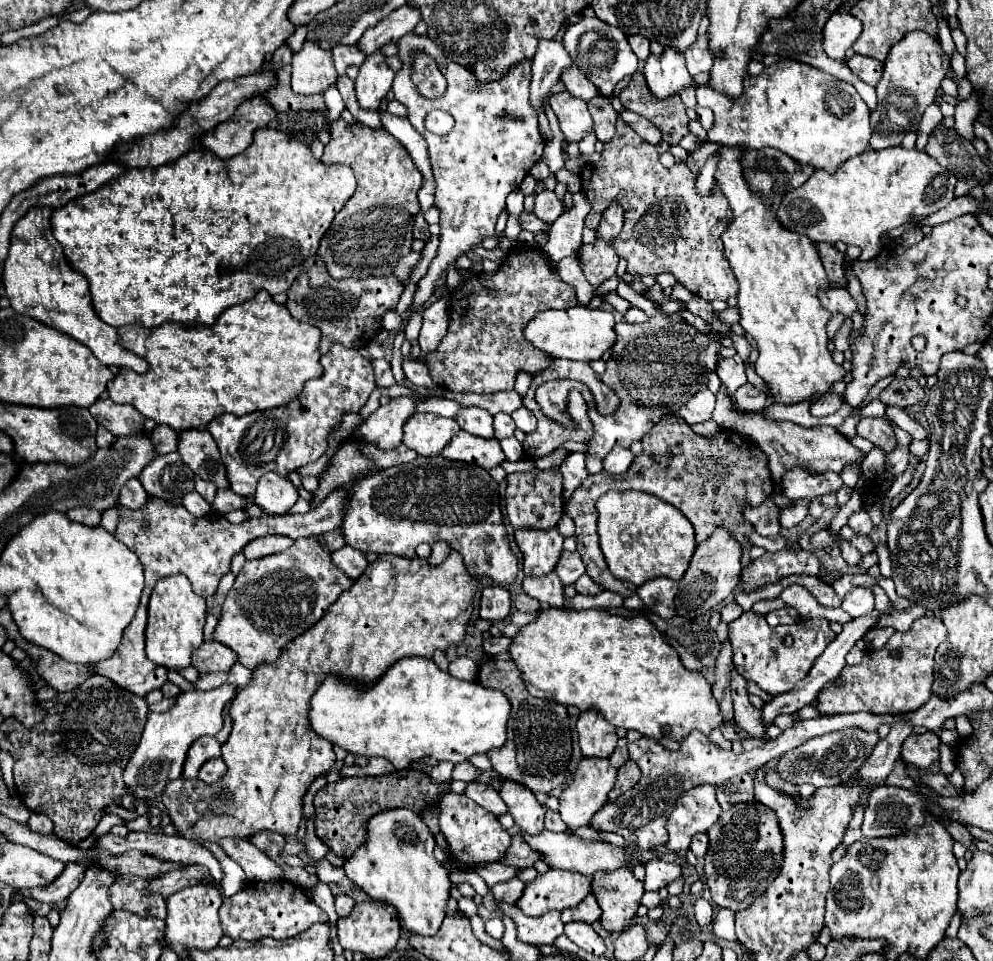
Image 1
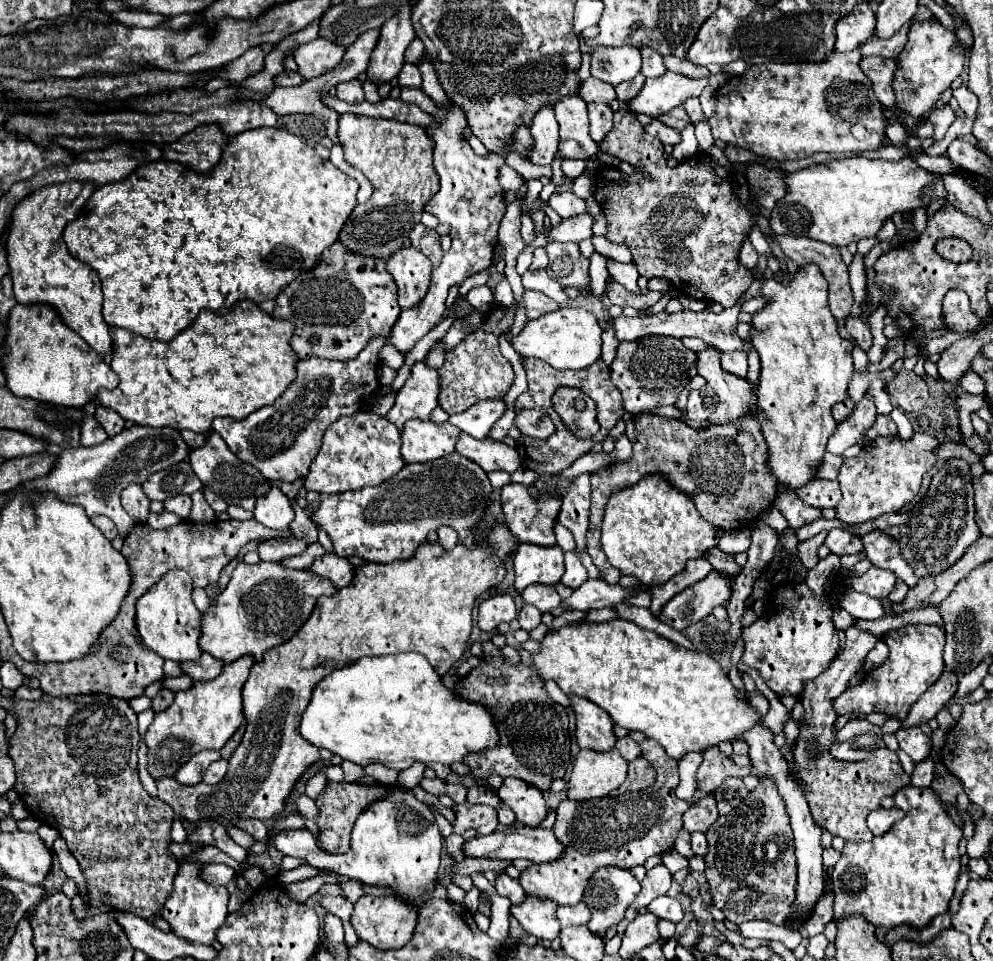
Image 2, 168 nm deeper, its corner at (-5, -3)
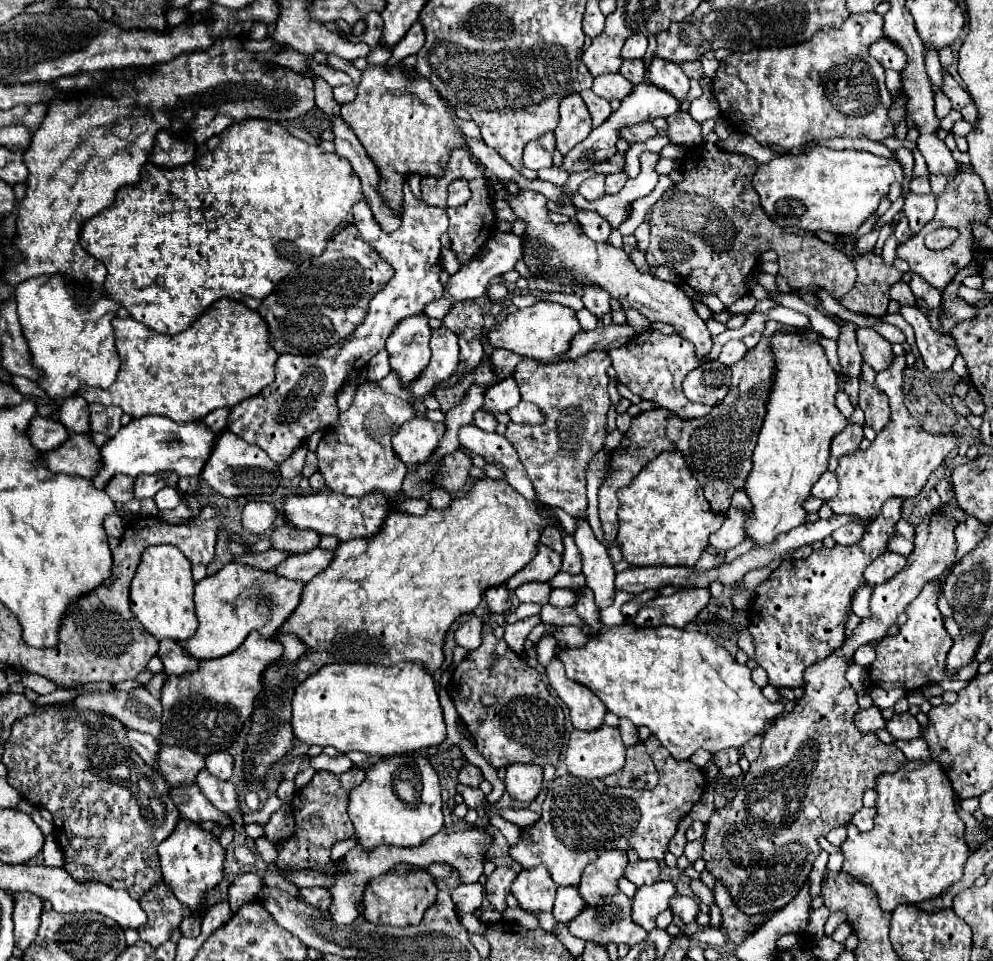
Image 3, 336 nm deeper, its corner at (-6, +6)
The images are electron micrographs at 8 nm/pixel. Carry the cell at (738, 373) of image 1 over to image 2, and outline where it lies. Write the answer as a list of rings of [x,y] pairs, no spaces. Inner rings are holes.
[[[726,352],[726,354],[722,354],[722,368],[730,374],[746,378],[748,358],[744,352]]]

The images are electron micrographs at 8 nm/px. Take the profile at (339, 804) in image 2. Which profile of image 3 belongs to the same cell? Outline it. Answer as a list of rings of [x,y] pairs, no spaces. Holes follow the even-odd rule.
[[[349,769],[341,775],[333,775],[329,771],[317,771],[301,791],[293,795],[293,819],[295,819],[295,835],[287,837],[277,845],[277,865],[299,867],[299,869],[323,869],[331,863],[331,847],[353,835],[351,819],[347,815],[347,801],[351,787],[357,787],[363,781],[363,769]]]

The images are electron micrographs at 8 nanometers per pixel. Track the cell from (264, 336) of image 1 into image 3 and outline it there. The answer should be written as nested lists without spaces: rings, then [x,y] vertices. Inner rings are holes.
[[[215,301],[179,335],[159,335],[131,317],[115,317],[113,327],[121,355],[121,369],[115,383],[105,391],[81,387],[77,395],[87,399],[87,403],[117,405],[133,419],[167,415],[175,423],[199,421],[215,409],[235,407],[259,395],[275,379],[275,361],[279,355],[269,347],[267,323],[257,311],[237,301]]]

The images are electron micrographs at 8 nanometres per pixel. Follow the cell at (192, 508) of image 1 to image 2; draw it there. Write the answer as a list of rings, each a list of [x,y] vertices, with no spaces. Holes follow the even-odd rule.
[[[176,496],[176,498],[170,498],[170,500],[164,500],[164,506],[166,506],[168,512],[174,512],[180,518],[190,520],[190,514],[192,514],[192,500],[190,500],[190,496]]]

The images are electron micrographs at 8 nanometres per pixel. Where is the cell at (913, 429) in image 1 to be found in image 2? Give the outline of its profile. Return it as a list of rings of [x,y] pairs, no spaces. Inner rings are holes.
[[[878,378],[878,380],[876,380],[876,382],[866,390],[866,394],[868,394],[868,396],[874,396],[874,404],[876,404],[878,414],[890,414],[892,404],[890,404],[890,398],[888,398],[886,390],[882,388],[880,378]]]

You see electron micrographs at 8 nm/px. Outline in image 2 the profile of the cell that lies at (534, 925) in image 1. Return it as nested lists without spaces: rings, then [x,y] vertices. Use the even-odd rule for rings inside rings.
[[[526,896],[526,900],[518,906],[512,906],[512,916],[520,922],[520,926],[536,936],[540,942],[552,942],[558,938],[560,924],[556,918],[556,908],[552,900],[538,900],[534,896]]]

